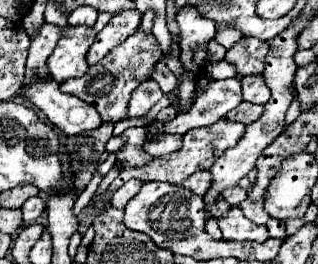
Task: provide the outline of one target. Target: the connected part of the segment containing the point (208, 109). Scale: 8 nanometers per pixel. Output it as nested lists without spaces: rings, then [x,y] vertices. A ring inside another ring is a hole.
[[[238,77],[214,81],[196,95],[196,103],[192,105],[188,113],[178,113],[176,119],[164,125],[164,133],[184,135],[186,131],[196,129],[196,127],[214,125],[240,103],[242,103],[242,93],[240,93]]]

